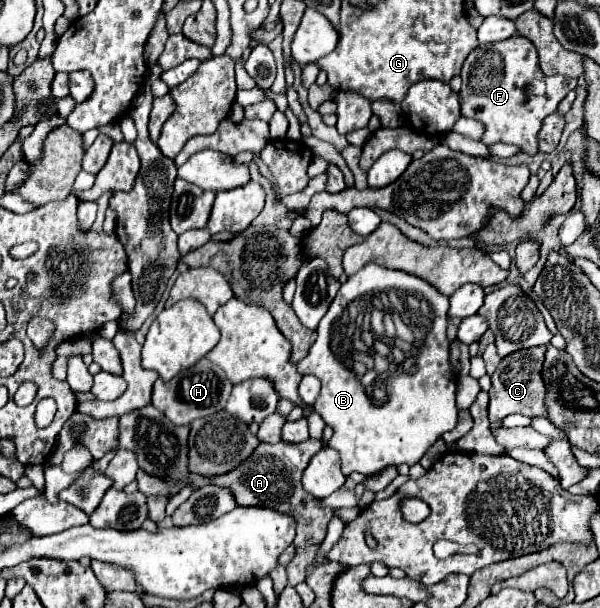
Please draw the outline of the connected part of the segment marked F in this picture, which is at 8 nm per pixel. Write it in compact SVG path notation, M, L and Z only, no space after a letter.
M514 35L510 39L478 45L462 67L462 115L474 117L486 125L482 141L490 143L510 143L520 151L534 155L538 151L538 129L542 119L556 111L558 103L566 97L568 91L576 87L576 79L568 79L564 75L544 75L538 63L538 51L522 35Z

